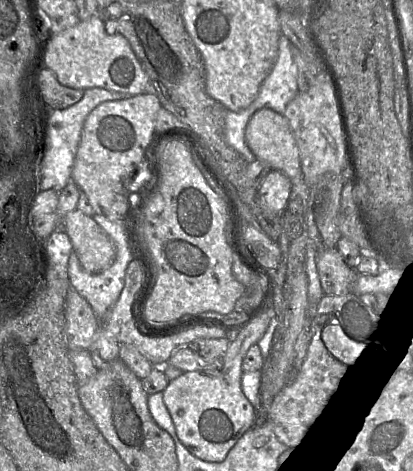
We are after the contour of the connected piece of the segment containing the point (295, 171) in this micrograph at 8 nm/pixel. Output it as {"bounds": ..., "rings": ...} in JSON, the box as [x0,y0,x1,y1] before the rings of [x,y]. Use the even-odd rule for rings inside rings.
{"bounds":[245,108,304,181],"rings":[[[270,108],[257,110],[249,119],[245,128],[245,140],[256,159],[267,163],[271,169],[283,172],[291,181],[304,181],[299,149],[288,120]]]}

